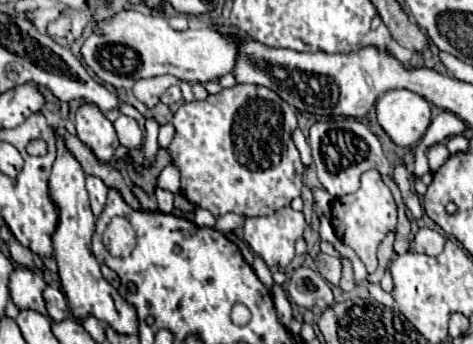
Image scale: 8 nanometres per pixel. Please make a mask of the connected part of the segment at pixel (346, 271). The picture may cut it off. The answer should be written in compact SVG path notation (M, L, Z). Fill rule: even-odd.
M347 258L341 259L341 262L342 262L342 277L340 280L340 287L343 291L351 291L355 287L352 263Z

